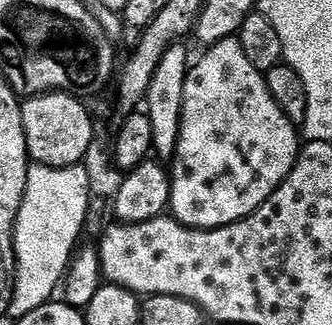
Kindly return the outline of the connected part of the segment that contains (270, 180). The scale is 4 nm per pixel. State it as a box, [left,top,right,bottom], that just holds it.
[169,36,300,229]

